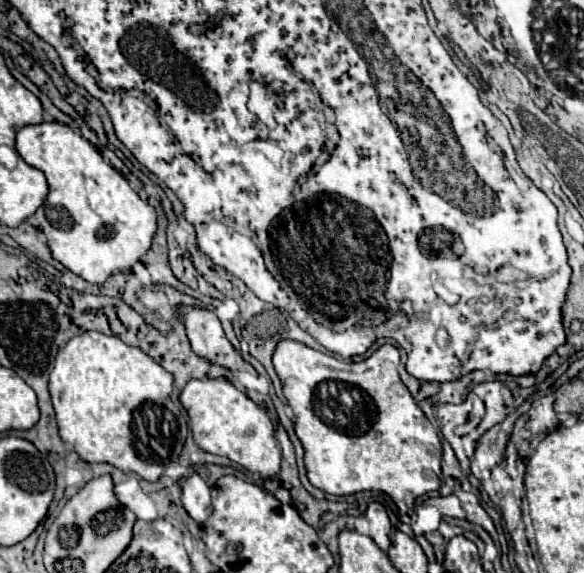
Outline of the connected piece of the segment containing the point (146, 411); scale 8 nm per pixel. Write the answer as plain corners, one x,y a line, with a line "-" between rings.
83,332
59,350
49,374
49,392
59,424
59,436
89,464
111,464
123,472
135,472
147,482
163,476
165,462
181,456
187,438
187,410
173,400
173,376
139,348
131,348
117,336

